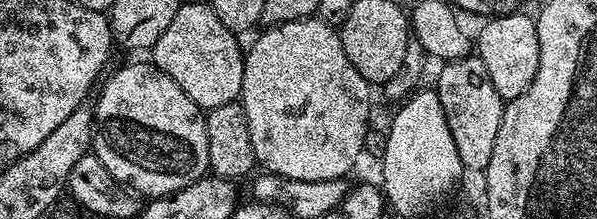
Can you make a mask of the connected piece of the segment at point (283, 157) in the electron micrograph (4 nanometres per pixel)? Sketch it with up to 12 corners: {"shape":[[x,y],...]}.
{"shape":[[320,18],[244,51],[256,165],[345,178],[371,84]]}

